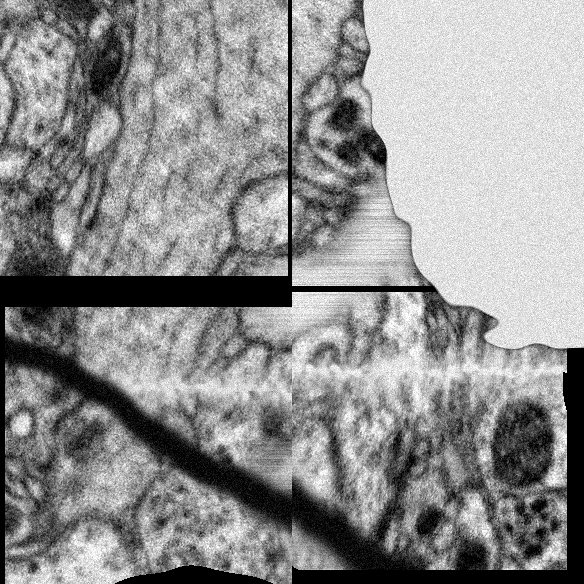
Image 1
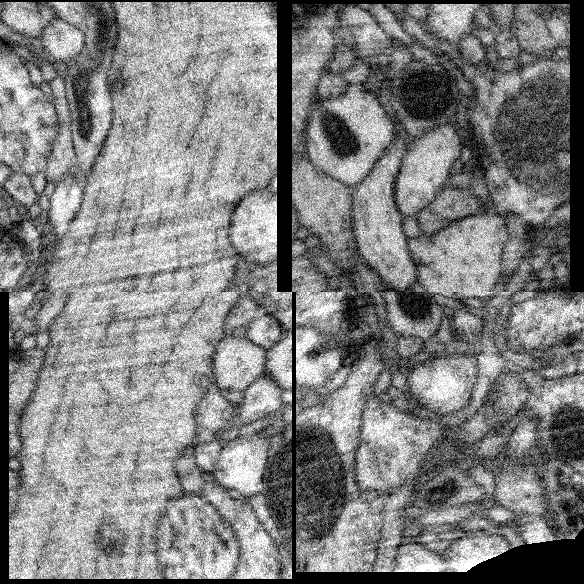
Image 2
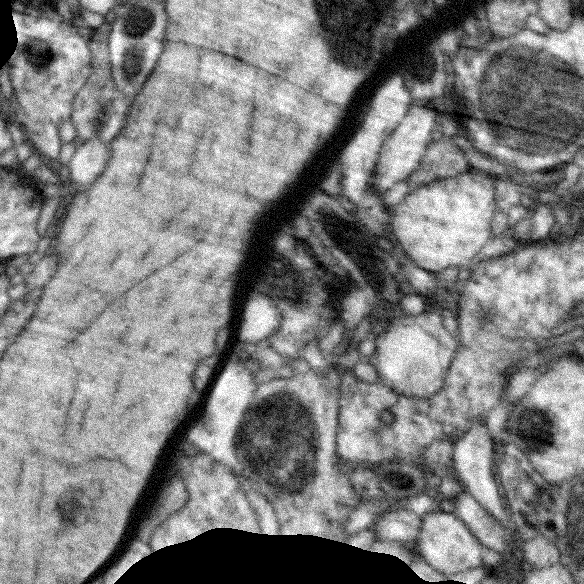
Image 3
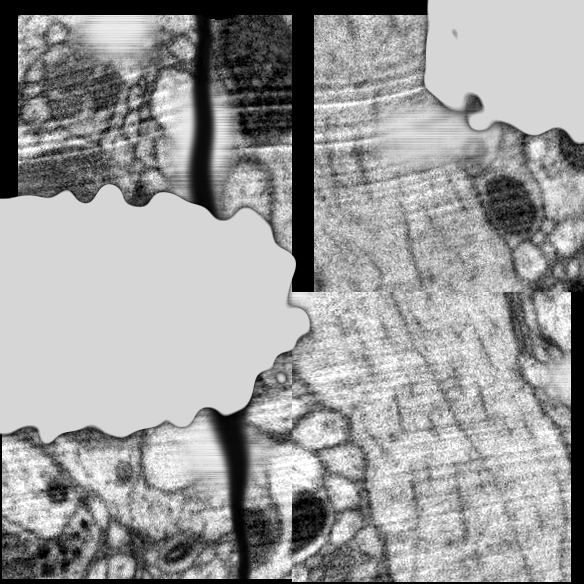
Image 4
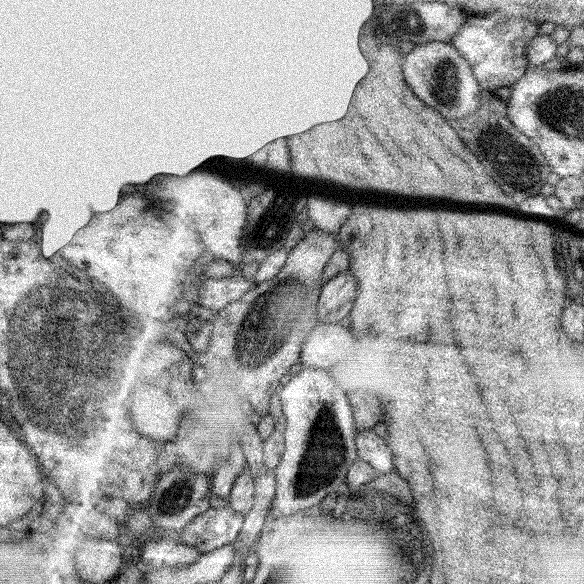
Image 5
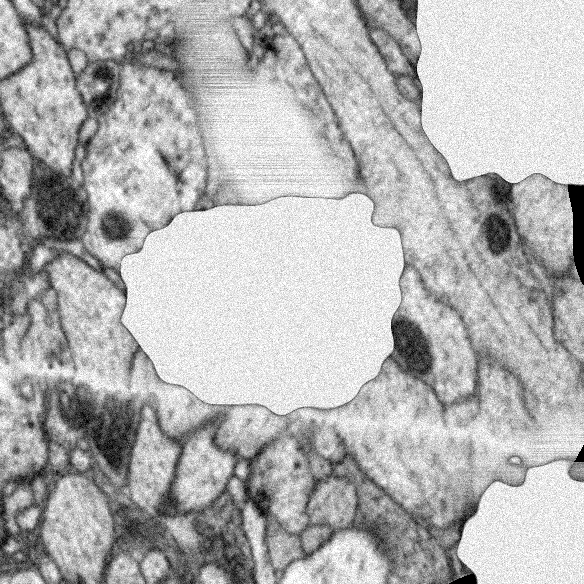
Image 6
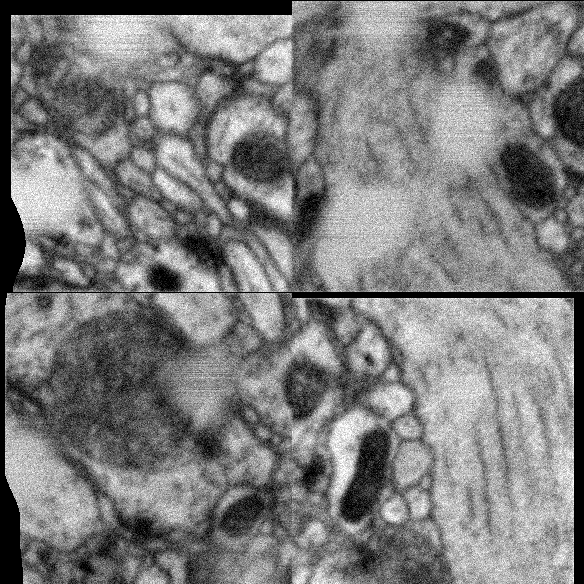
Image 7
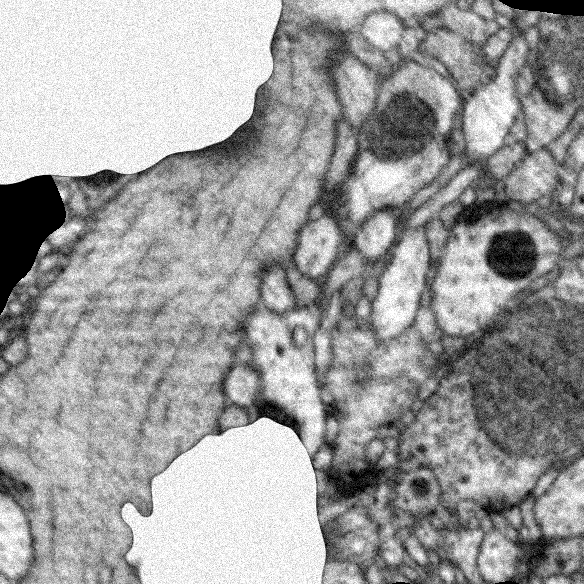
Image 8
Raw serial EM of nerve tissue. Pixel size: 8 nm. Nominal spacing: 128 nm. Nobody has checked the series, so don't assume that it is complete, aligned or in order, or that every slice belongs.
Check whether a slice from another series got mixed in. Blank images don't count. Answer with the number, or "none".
6

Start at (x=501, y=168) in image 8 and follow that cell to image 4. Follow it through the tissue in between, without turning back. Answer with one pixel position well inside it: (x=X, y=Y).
(x=114, y=143)

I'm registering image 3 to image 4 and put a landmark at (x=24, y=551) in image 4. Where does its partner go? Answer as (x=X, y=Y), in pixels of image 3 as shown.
(x=579, y=506)

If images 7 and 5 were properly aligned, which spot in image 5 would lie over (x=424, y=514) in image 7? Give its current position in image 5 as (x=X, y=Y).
(x=391, y=481)

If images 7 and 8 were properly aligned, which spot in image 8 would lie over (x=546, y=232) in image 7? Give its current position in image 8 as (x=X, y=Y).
(x=86, y=218)

